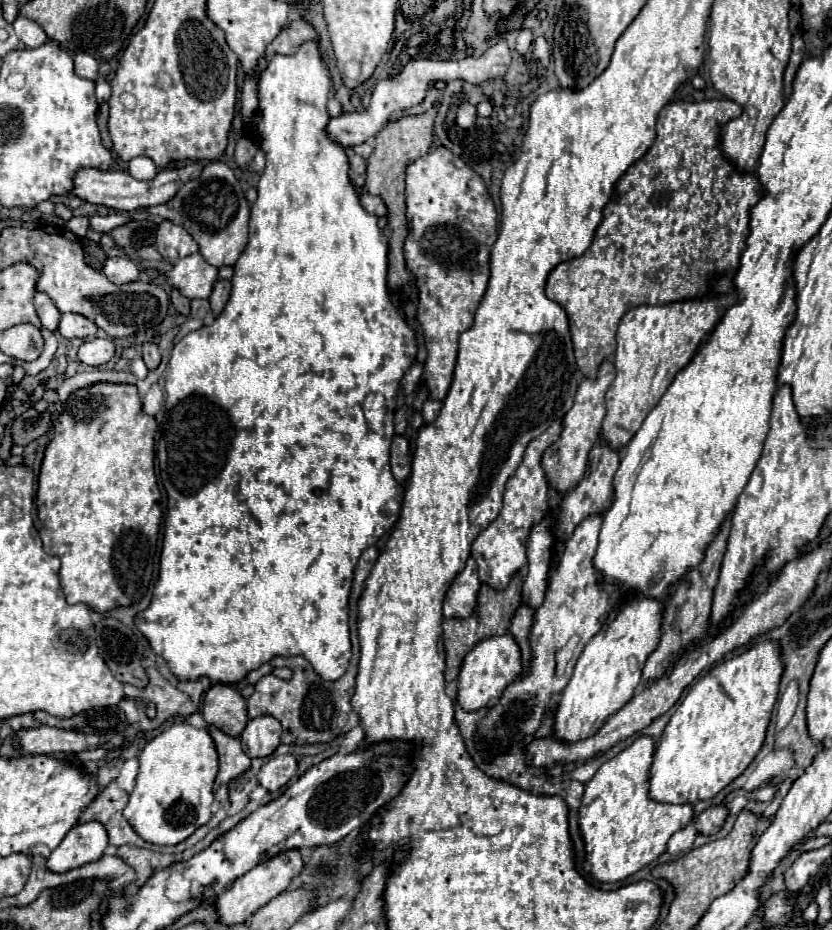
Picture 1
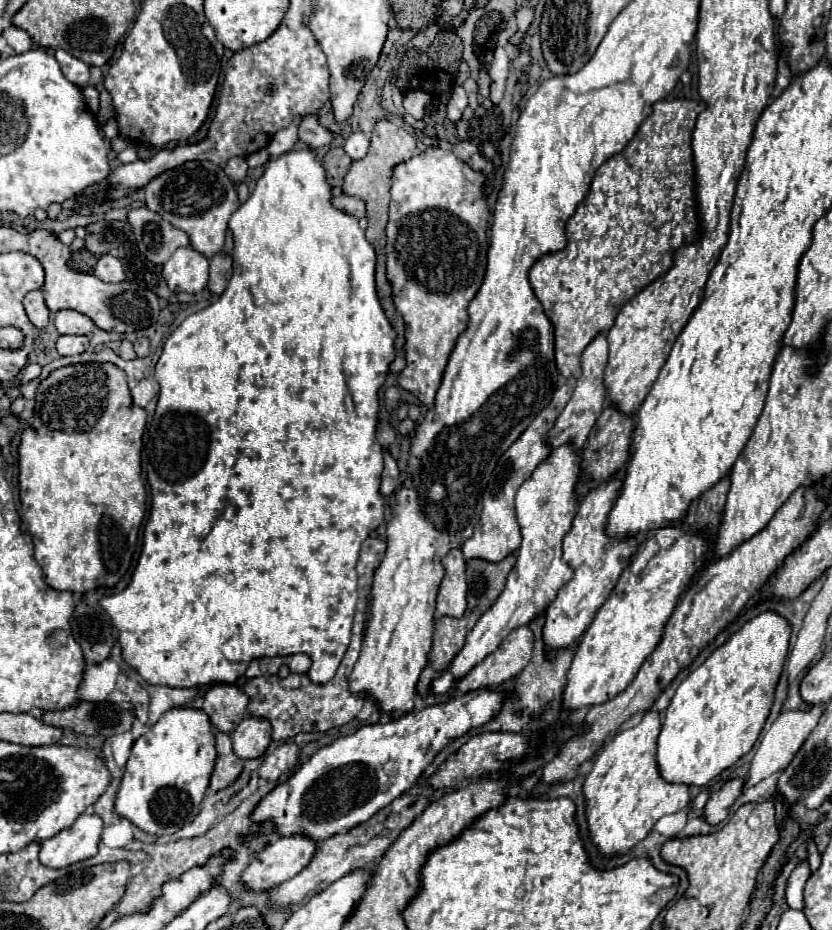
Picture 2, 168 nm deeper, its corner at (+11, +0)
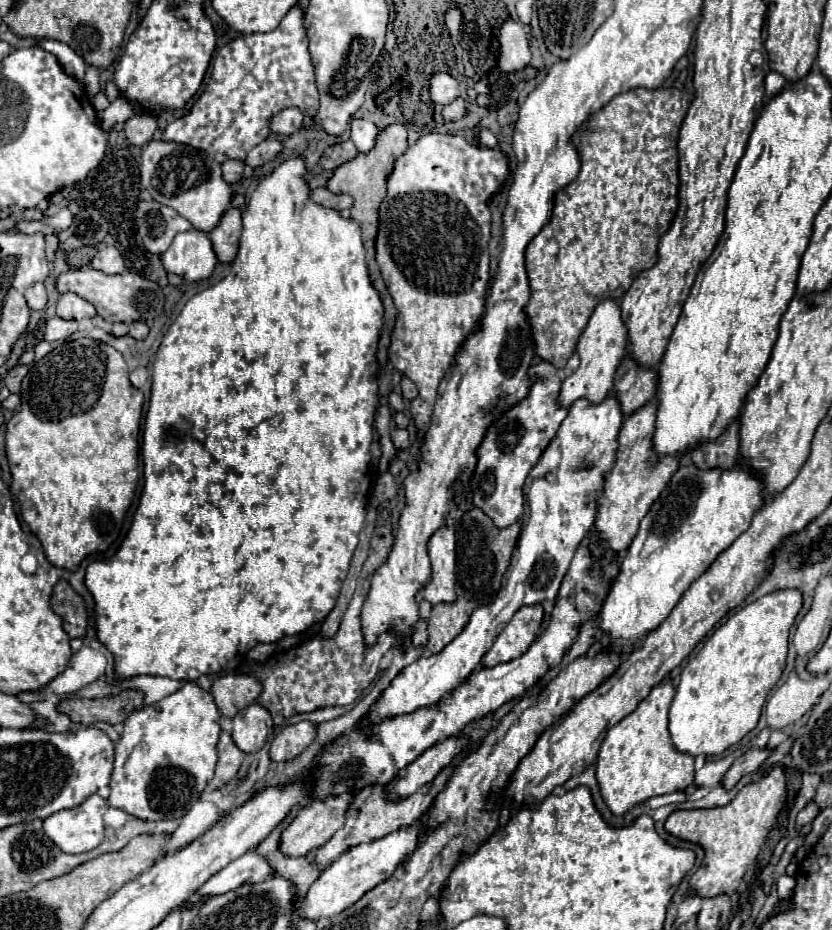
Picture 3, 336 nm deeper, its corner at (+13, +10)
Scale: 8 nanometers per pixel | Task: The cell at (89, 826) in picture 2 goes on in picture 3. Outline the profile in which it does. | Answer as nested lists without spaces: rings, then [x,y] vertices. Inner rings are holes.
[[[91,794],[77,808],[61,810],[43,822],[43,832],[65,854],[81,854],[97,848],[103,842],[103,814],[109,804],[97,794]]]

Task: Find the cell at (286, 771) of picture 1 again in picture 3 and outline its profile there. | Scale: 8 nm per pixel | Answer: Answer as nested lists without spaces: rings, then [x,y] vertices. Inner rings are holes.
[[[299,722],[285,726],[271,742],[269,758],[273,762],[287,762],[297,758],[315,738],[315,726],[311,722]]]

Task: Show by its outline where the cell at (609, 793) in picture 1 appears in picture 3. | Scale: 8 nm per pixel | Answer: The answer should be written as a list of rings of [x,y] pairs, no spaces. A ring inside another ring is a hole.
[[[669,678],[655,686],[651,694],[637,706],[635,712],[625,716],[617,726],[613,726],[597,758],[597,782],[601,796],[613,816],[625,816],[639,802],[647,802],[653,796],[683,792],[693,784],[693,756],[681,754],[673,748],[667,730],[667,710],[675,696],[675,688]]]

